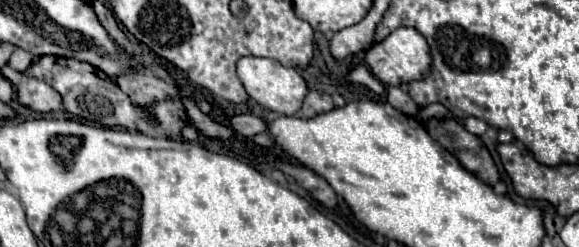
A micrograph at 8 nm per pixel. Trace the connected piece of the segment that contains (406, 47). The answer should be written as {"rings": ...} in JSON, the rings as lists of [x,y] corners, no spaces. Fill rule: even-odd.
{"rings":[[[398,28],[394,32],[390,32],[382,42],[372,44],[366,52],[364,52],[364,62],[368,66],[368,70],[372,70],[374,78],[378,78],[382,84],[390,84],[390,86],[400,86],[402,82],[410,82],[410,80],[418,80],[424,74],[428,74],[430,68],[430,50],[426,40],[422,38],[420,32],[416,32],[414,28]]]}

